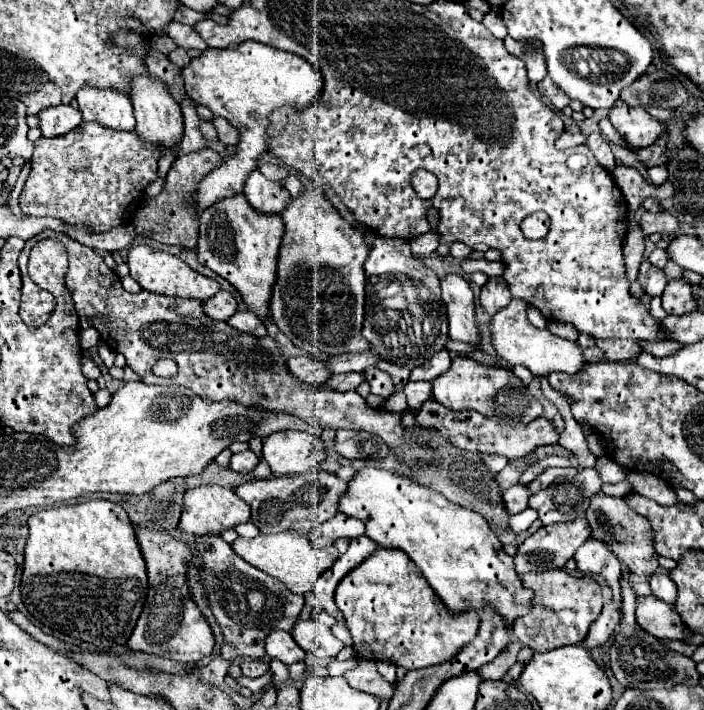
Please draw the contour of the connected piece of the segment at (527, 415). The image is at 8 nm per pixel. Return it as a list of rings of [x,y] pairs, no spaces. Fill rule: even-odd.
[[[455,356],[451,368],[433,380],[433,398],[449,410],[477,410],[491,420],[509,426],[523,426],[543,416],[541,402],[511,370],[479,364],[469,356]]]

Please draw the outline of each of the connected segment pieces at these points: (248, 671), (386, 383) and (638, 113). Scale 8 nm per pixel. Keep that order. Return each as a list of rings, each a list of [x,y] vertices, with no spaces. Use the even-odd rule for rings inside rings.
[[[245,660],[241,664],[241,670],[249,678],[259,678],[259,676],[263,676],[269,670],[269,664],[263,662],[263,660]]]
[[[377,366],[367,368],[365,370],[365,376],[367,376],[369,384],[371,384],[371,392],[373,394],[379,394],[379,396],[385,396],[387,398],[387,396],[391,396],[395,392],[395,384],[393,384],[391,376],[387,372],[379,370]]]
[[[617,106],[609,112],[611,124],[619,130],[619,134],[633,146],[653,146],[665,132],[667,126],[647,114],[643,108]]]

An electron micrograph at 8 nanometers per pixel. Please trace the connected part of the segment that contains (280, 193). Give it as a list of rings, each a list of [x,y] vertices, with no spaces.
[[[251,170],[251,174],[247,176],[245,196],[249,204],[253,204],[253,208],[267,214],[279,214],[289,202],[289,192],[283,188],[283,184],[265,178],[259,170]]]

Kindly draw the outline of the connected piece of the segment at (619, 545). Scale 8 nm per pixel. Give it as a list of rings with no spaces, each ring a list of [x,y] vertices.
[[[597,492],[589,500],[589,510],[593,510],[593,512],[587,512],[587,520],[589,520],[591,530],[593,530],[591,536],[599,536],[599,538],[609,540],[613,544],[613,554],[633,574],[651,576],[659,568],[657,554],[653,552],[651,528],[649,528],[649,524],[645,524],[643,516],[639,518],[633,510],[629,510],[629,506],[625,504],[625,498],[615,498],[615,496],[607,496],[603,492]]]

